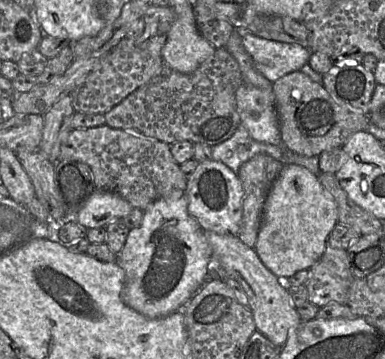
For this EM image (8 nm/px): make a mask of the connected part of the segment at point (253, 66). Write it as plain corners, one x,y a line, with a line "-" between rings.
244,28
233,30
225,48
238,62
244,83
266,92
274,104
273,83
289,73
301,71
302,67
309,63
312,54
310,49
299,44
264,39

